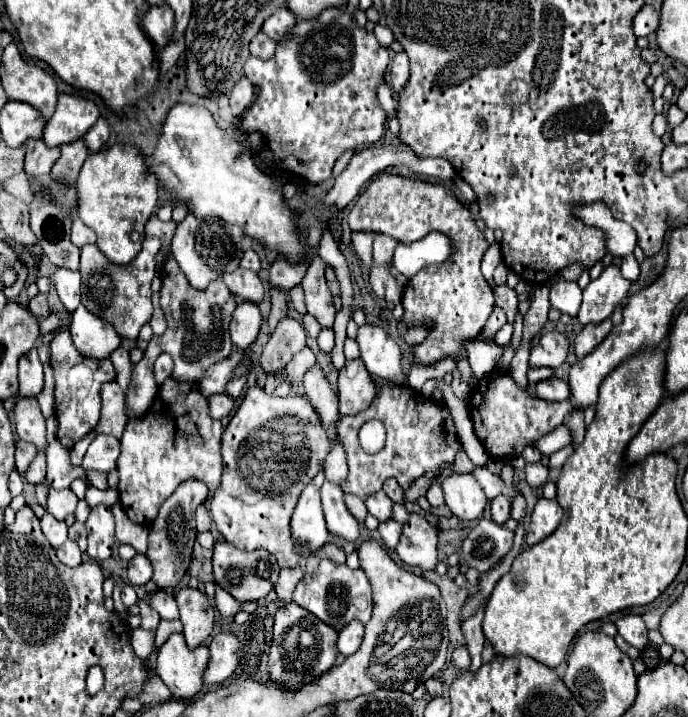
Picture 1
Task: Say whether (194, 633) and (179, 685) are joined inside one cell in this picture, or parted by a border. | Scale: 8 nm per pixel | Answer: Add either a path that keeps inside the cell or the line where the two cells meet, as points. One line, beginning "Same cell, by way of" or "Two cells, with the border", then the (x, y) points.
Two cells, with the border (182, 634), (184, 636), (185, 642), (187, 643), (187, 646), (190, 649), (195, 649), (199, 646), (206, 644)

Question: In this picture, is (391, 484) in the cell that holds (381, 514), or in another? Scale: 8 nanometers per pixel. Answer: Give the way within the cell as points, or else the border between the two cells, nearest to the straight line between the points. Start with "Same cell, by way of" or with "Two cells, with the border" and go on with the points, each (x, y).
Two cells, with the border (382, 489), (383, 492), (385, 492), (385, 494), (389, 496), (389, 498), (394, 503)

